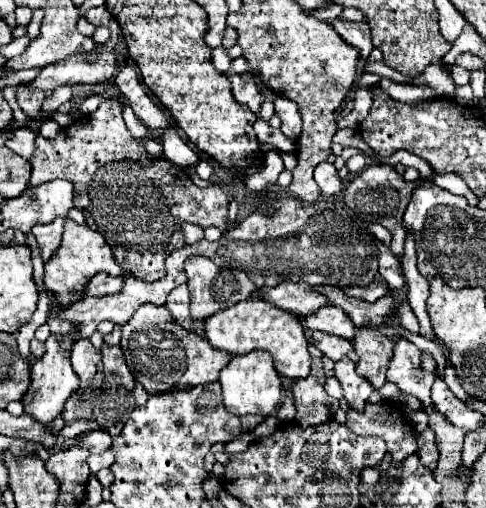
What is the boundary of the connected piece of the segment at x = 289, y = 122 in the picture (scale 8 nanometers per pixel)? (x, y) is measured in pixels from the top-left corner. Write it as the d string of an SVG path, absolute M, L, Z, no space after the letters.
M278 97L276 99L276 113L280 115L282 119L282 133L292 139L292 141L298 141L300 133L302 133L302 119L300 119L300 113L298 113L298 105L286 97Z

